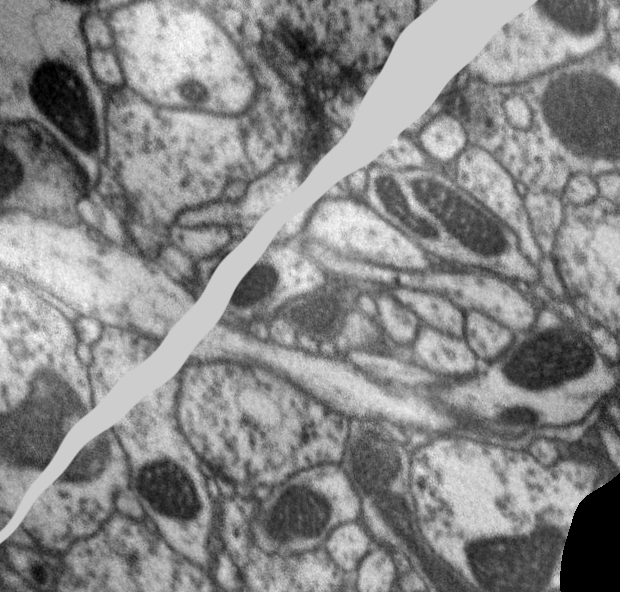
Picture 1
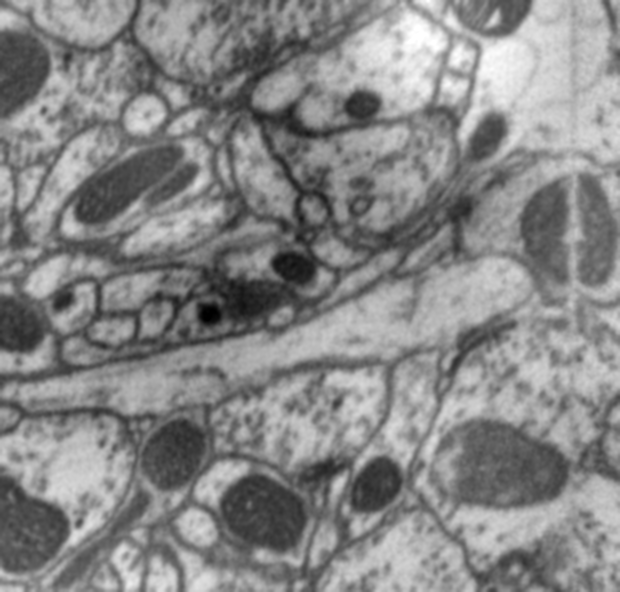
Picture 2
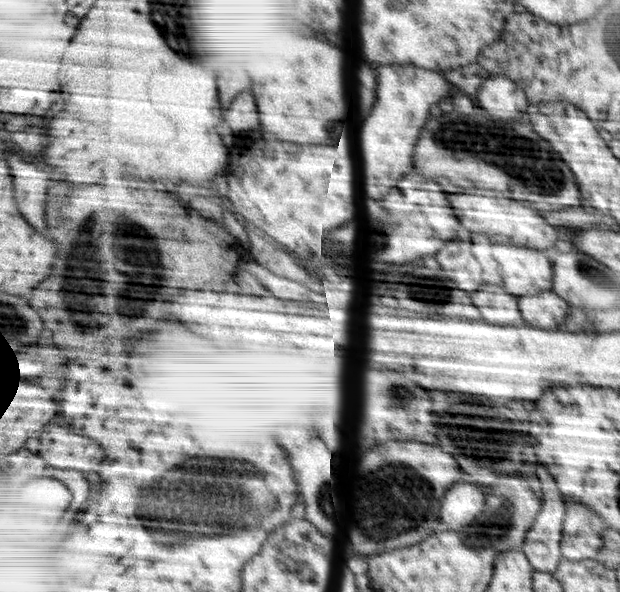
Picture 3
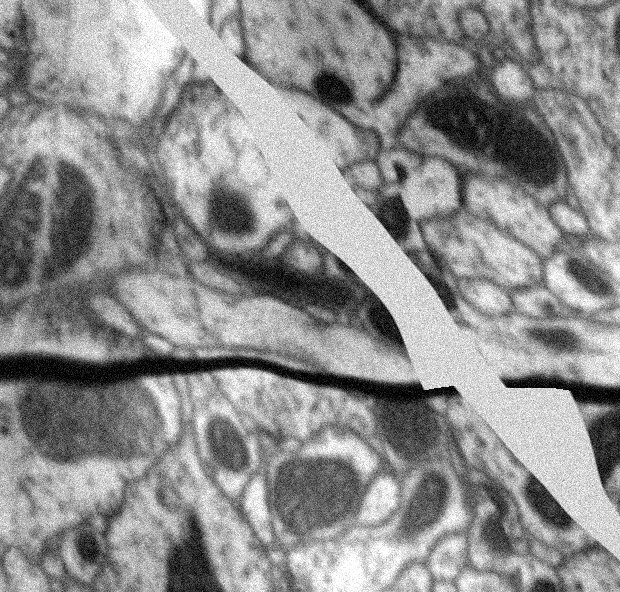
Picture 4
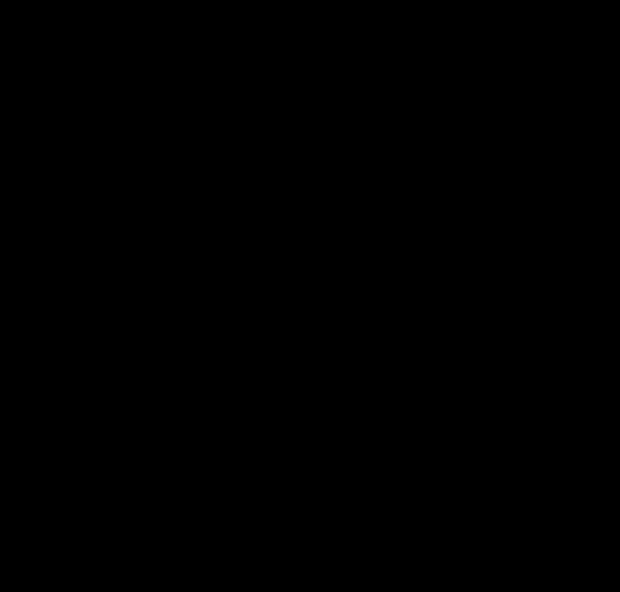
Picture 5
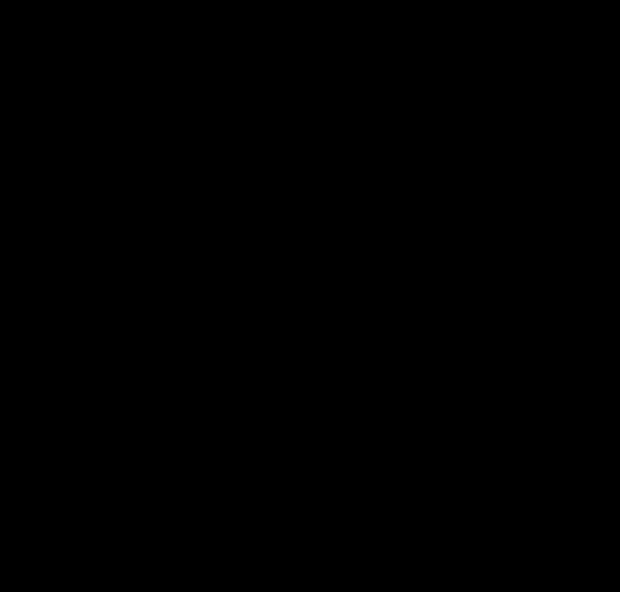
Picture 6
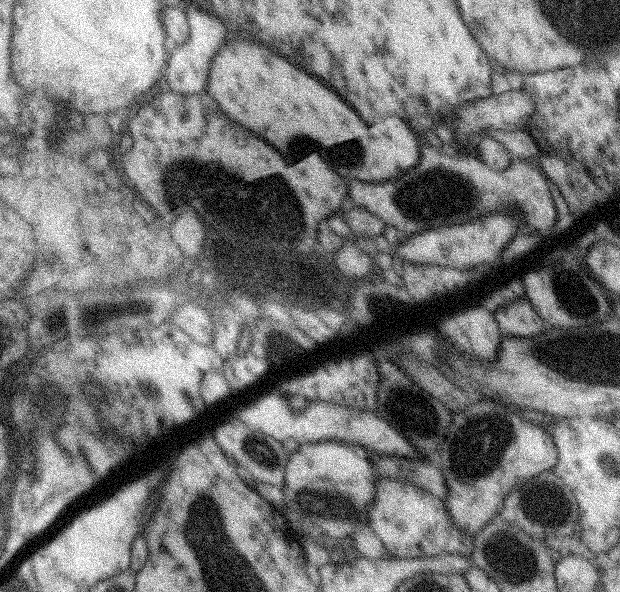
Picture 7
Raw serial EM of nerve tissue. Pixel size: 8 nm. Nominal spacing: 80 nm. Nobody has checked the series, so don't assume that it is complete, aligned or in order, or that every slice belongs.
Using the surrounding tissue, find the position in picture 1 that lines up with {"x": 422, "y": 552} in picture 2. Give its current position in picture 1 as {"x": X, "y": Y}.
{"x": 112, "y": 544}

